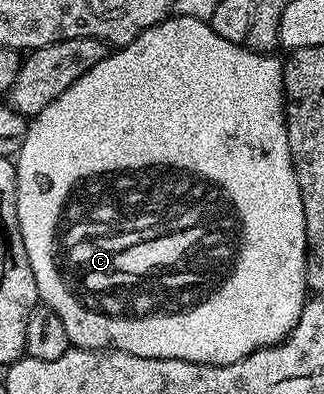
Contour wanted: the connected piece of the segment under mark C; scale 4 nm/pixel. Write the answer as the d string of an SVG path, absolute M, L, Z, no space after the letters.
M171 16L158 22L152 28L145 30L136 40L128 45L107 53L96 68L84 72L80 80L76 80L52 104L48 104L38 114L29 119L26 135L16 155L16 169L18 171L18 223L24 240L24 248L28 252L28 264L32 264L32 276L36 276L38 297L64 324L68 332L71 347L79 350L123 350L132 356L148 356L149 358L175 358L199 362L209 366L223 366L236 364L236 360L244 360L257 350L265 346L276 346L290 333L300 320L304 304L308 300L306 284L306 221L304 220L304 200L300 196L300 184L296 180L296 172L292 164L292 156L288 148L288 132L286 131L286 112L284 109L284 95L282 93L282 64L283 59L273 53L257 54L245 45L224 40L224 36L216 36L212 32L209 21L200 18L179 18Z

